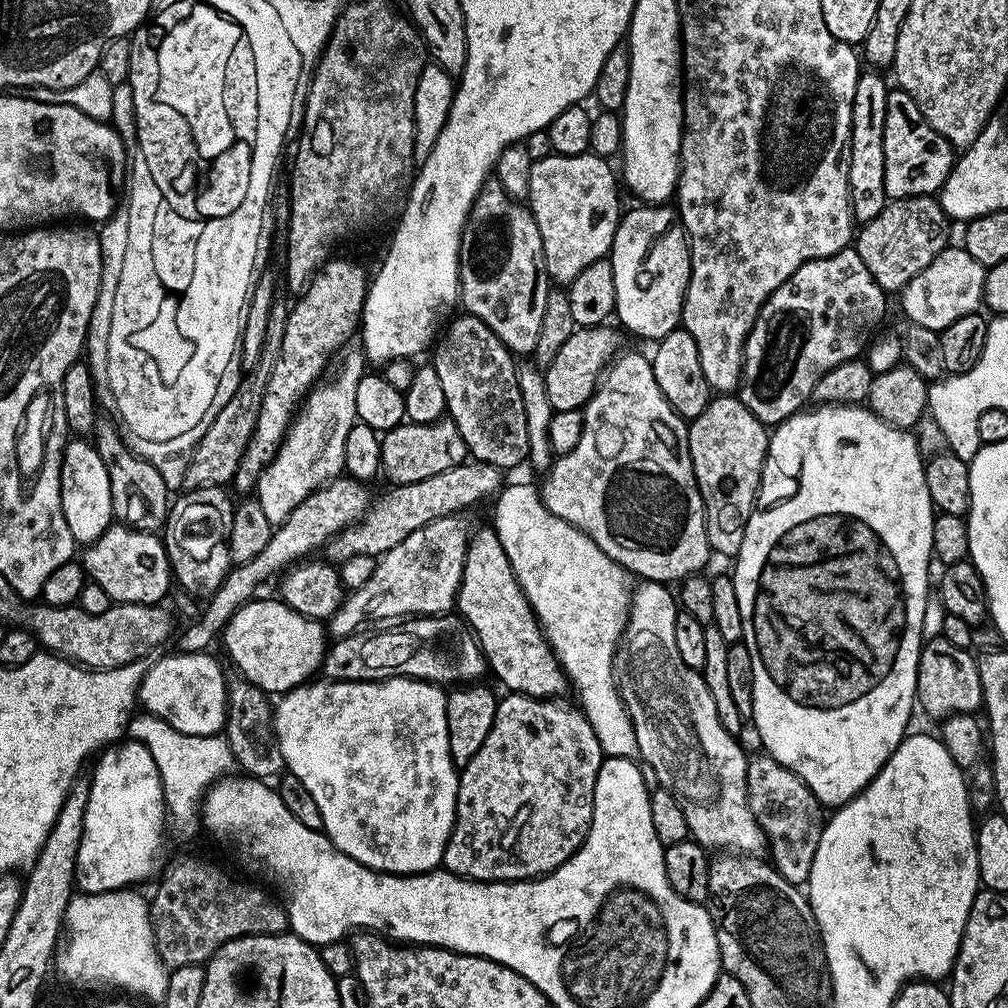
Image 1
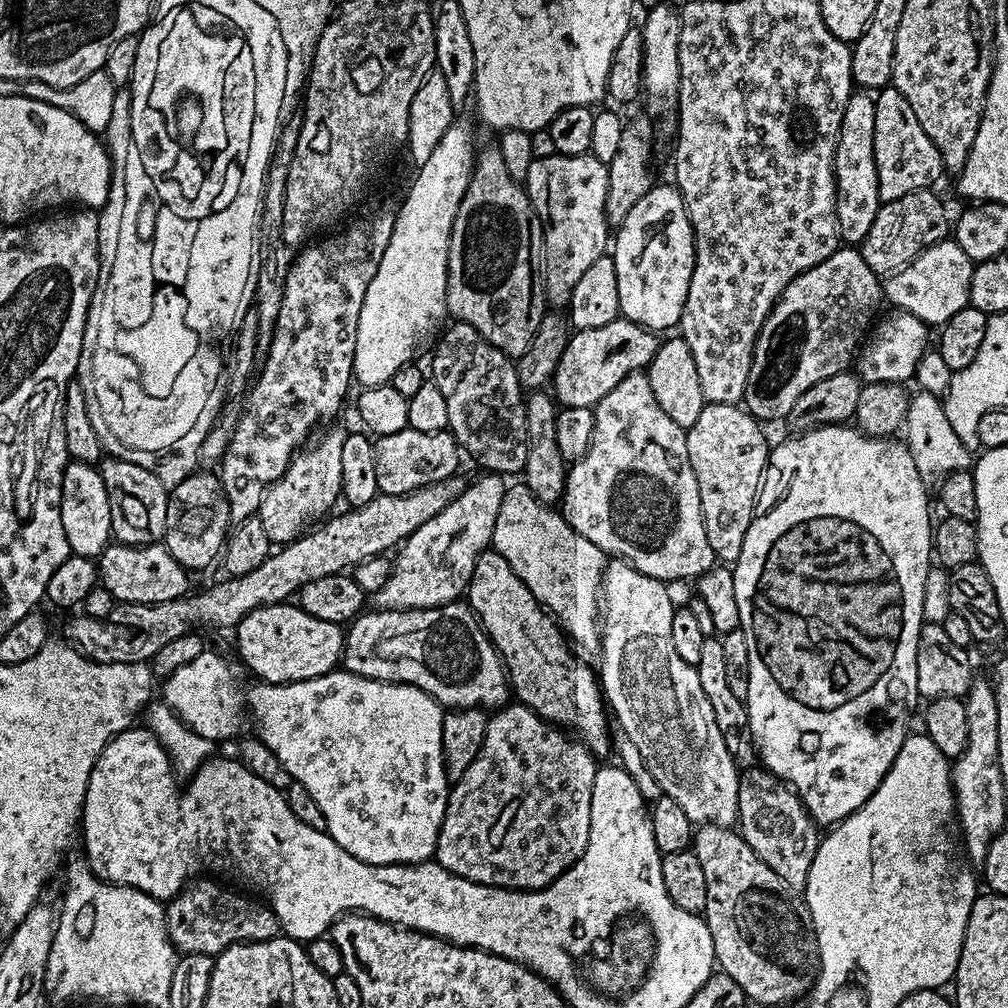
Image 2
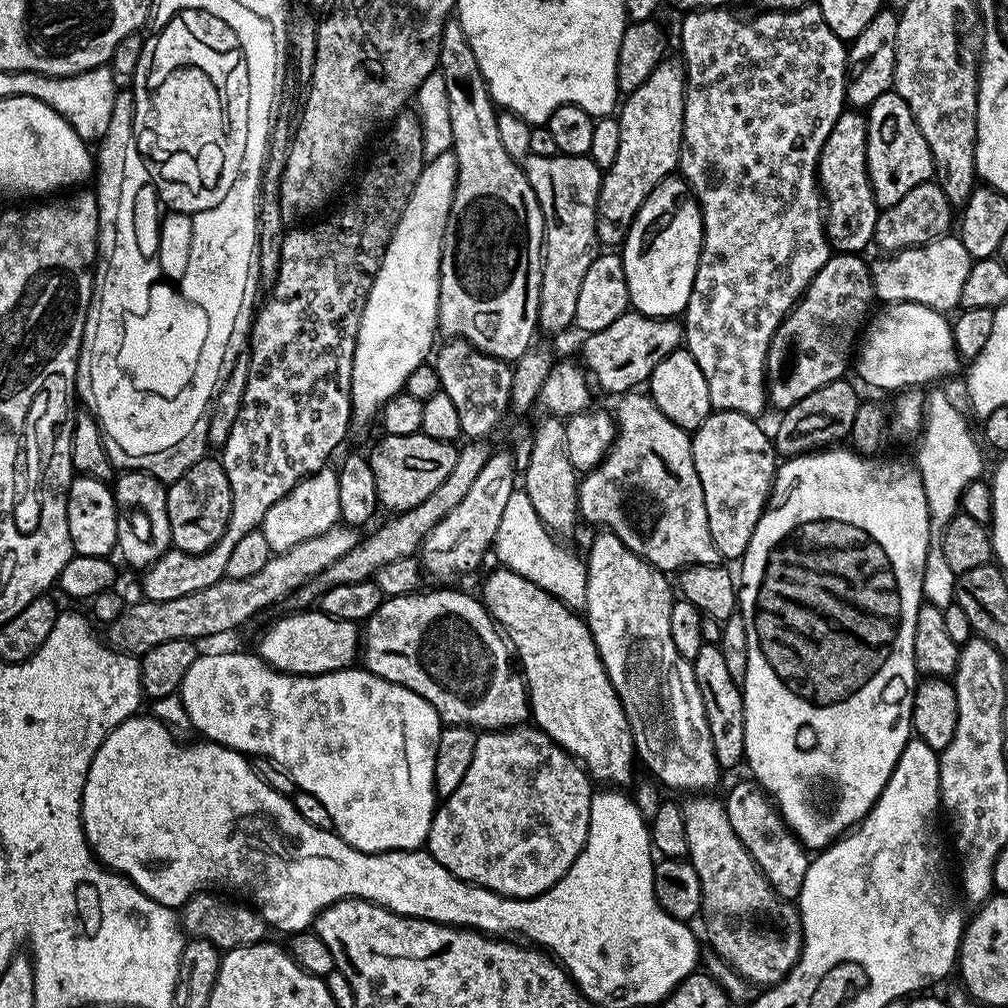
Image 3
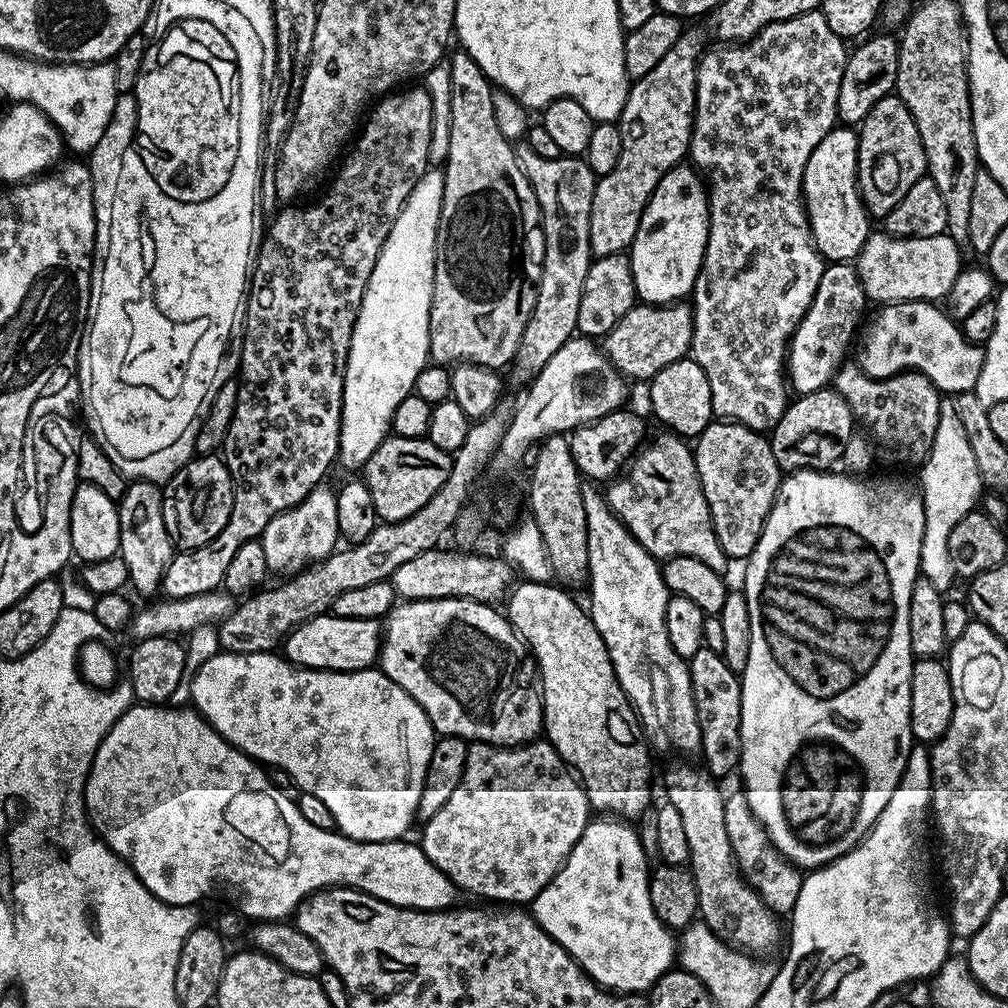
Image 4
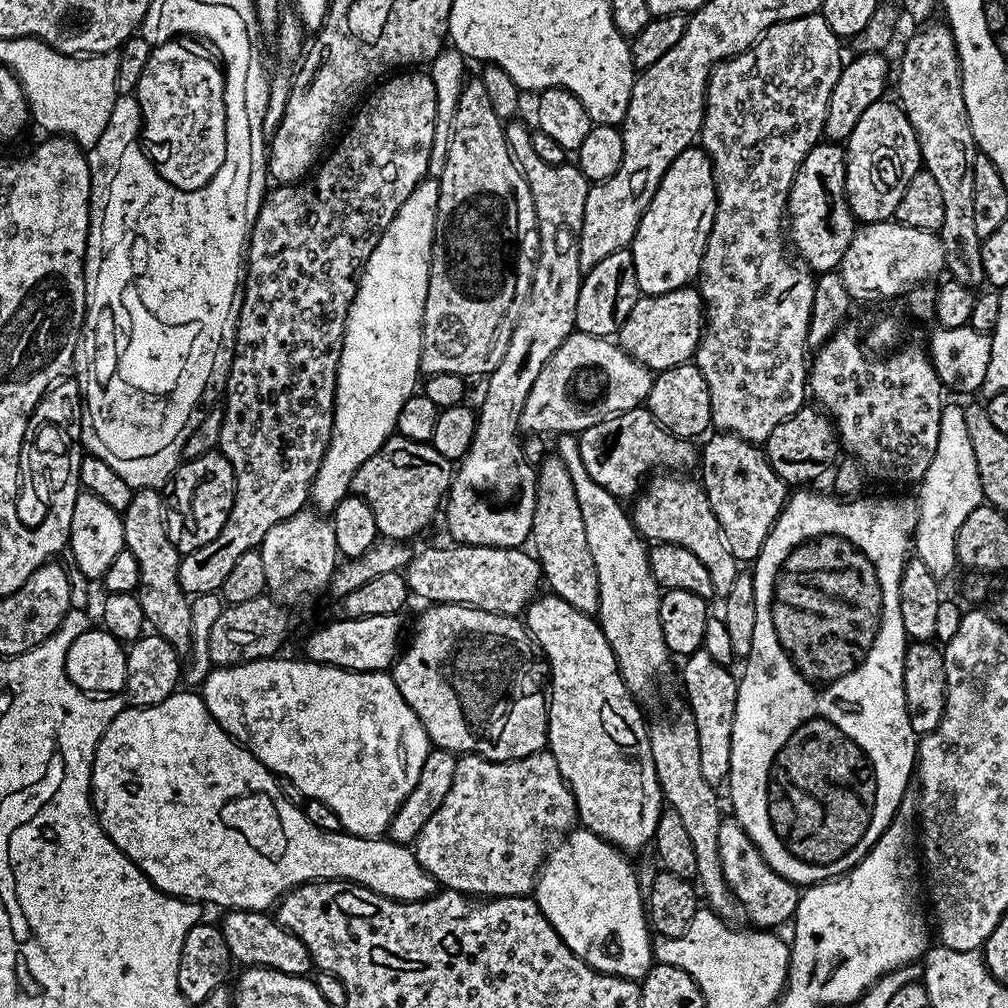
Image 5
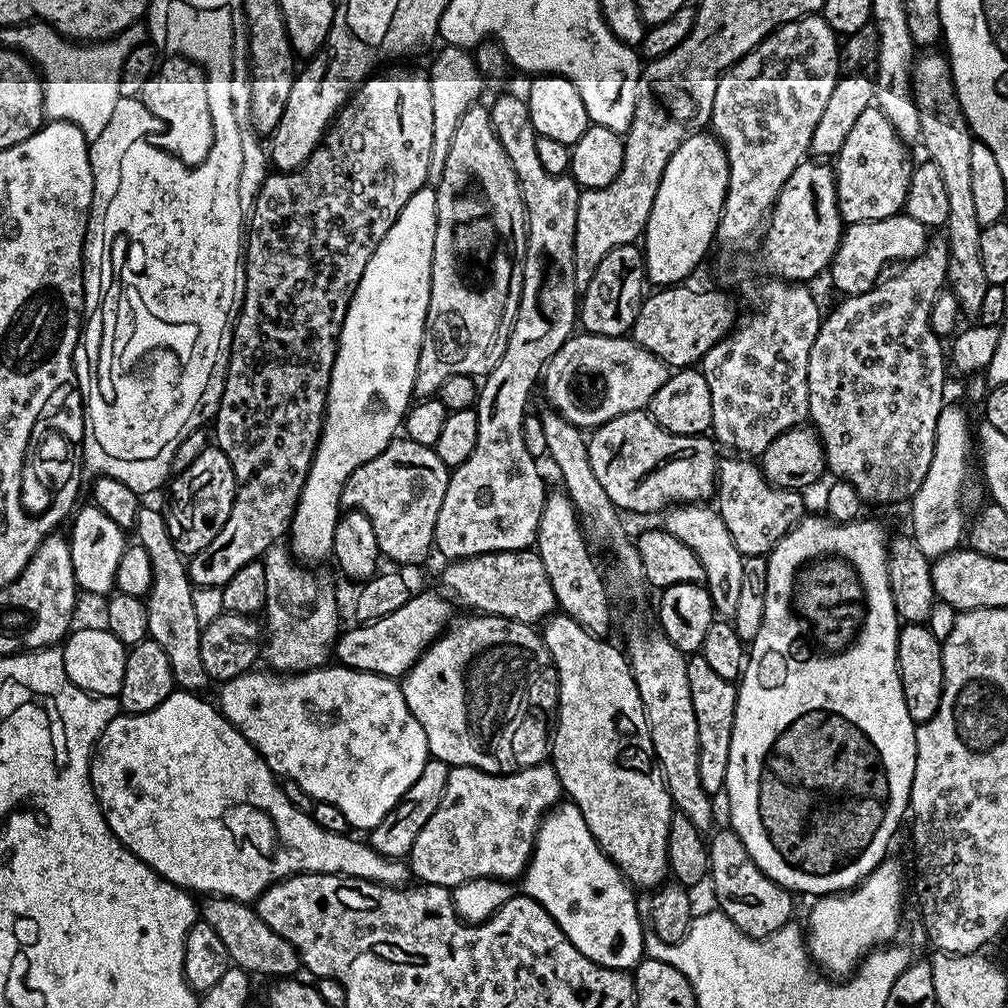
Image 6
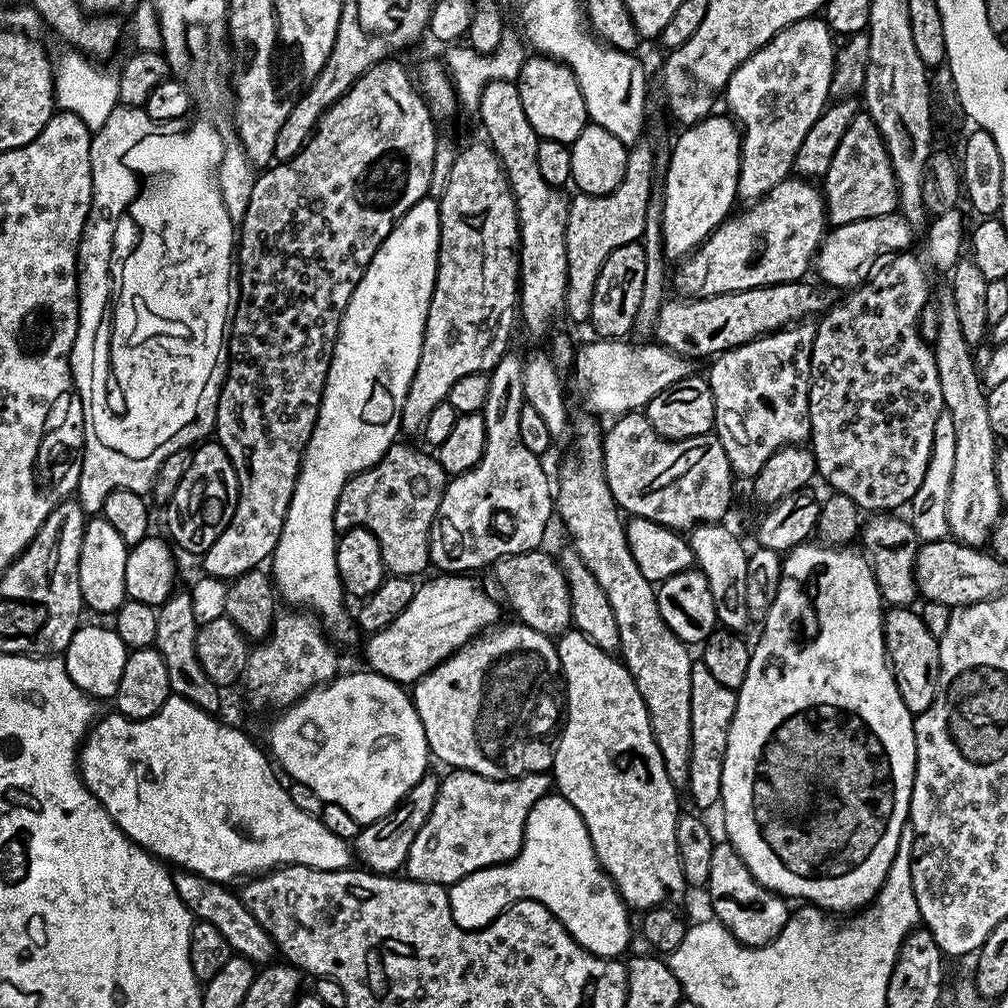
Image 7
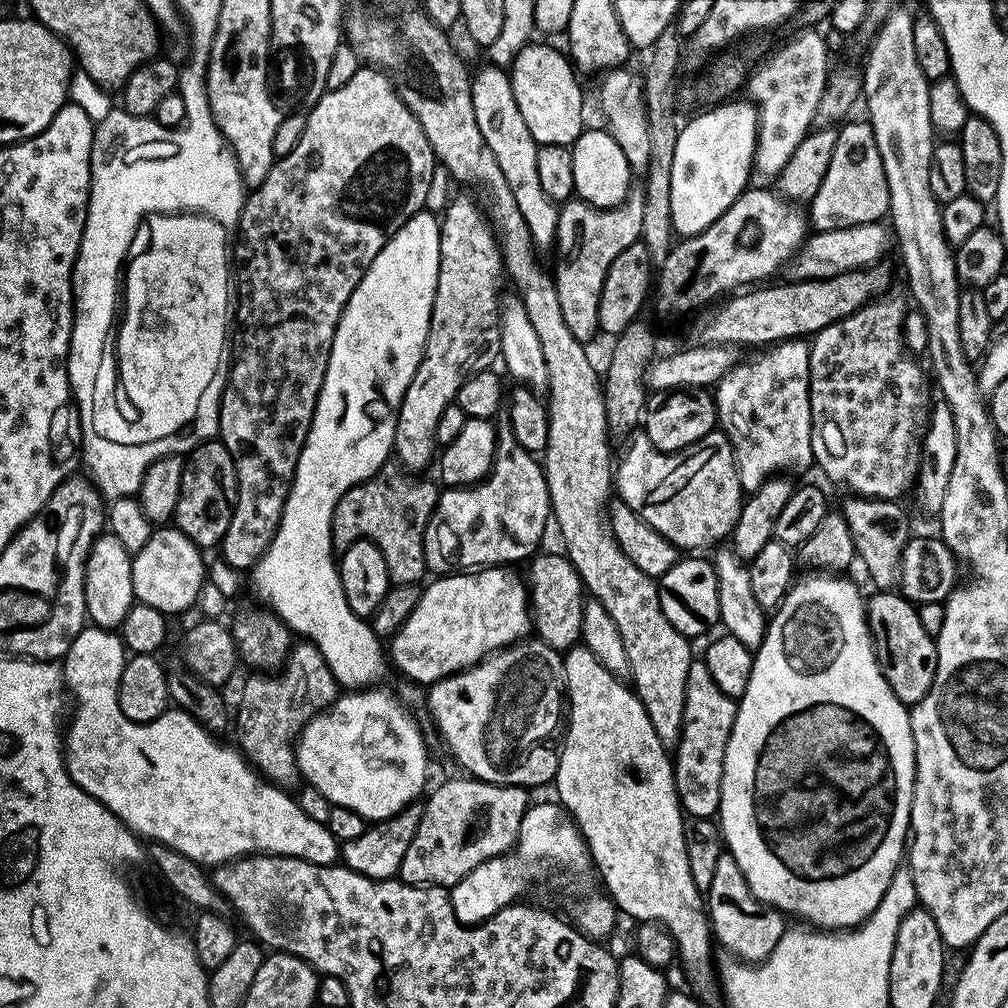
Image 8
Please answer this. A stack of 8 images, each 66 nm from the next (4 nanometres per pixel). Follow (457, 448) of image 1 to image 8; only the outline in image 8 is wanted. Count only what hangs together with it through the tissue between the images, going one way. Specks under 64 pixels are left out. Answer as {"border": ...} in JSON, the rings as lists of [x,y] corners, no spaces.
{"border":[[[399,462],[382,465],[366,482],[346,490],[332,515],[332,547],[337,553],[354,542],[369,540],[386,558],[388,579],[393,585],[420,584],[428,572],[424,535],[436,509],[438,488],[425,477],[413,474]]]}

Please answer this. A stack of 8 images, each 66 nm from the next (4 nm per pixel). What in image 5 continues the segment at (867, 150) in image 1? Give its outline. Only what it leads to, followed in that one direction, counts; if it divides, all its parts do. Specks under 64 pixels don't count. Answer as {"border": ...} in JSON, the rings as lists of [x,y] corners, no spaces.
{"border":[[[836,142],[815,144],[810,154],[806,154],[788,195],[786,232],[791,247],[795,255],[818,274],[839,267],[856,229],[856,219],[845,193],[844,153],[845,149]]]}

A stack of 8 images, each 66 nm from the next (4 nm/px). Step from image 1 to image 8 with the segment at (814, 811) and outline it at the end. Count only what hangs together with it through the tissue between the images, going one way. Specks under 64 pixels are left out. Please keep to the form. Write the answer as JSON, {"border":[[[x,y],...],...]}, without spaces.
{"border":[[[731,854],[718,858],[718,867],[714,870],[714,878],[706,894],[706,911],[715,943],[719,947],[721,944],[729,957],[746,964],[762,963],[772,953],[774,946],[778,946],[778,938],[782,938],[786,930],[785,913],[763,904],[756,897]]]}

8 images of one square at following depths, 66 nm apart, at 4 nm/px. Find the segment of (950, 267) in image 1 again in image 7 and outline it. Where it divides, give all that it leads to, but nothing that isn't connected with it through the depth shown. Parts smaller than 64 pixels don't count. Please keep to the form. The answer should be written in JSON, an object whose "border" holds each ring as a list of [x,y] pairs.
{"border":[[[896,212],[878,218],[835,225],[820,243],[814,261],[815,271],[820,271],[821,278],[836,288],[855,289],[871,277],[881,258],[905,251],[911,245],[908,243],[912,240],[912,232],[914,232],[913,225]]]}

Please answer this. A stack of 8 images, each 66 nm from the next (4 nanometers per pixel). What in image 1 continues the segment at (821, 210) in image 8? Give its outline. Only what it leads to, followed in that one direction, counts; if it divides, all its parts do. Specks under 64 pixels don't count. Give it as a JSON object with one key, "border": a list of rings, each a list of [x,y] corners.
{"border":[[[899,90],[889,91],[886,98],[886,128],[882,134],[882,150],[886,156],[885,194],[889,201],[939,193],[946,178],[952,173],[952,143],[935,132],[930,122],[926,122],[914,98]]]}

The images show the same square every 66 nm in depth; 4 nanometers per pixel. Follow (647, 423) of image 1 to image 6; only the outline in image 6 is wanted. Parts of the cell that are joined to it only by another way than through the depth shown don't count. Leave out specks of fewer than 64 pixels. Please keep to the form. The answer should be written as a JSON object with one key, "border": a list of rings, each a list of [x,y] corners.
{"border":[[[704,502],[681,504],[669,507],[663,513],[662,519],[665,532],[674,534],[678,542],[686,542],[686,546],[690,546],[694,554],[698,554],[698,562],[702,562],[704,584],[712,599],[713,609],[724,618],[735,616],[739,592],[742,590],[744,555],[738,550],[738,546],[734,546],[734,538],[730,538],[730,530],[726,530],[726,522],[722,522],[719,511]]]}

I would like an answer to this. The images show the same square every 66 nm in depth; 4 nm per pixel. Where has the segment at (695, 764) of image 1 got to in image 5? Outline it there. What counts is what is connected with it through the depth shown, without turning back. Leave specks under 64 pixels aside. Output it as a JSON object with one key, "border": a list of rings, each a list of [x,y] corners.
{"border":[[[560,434],[555,440],[555,455],[566,462],[566,470],[570,470],[570,478],[574,481],[574,494],[578,494],[582,522],[586,525],[586,543],[594,558],[594,570],[598,570],[600,629],[614,650],[626,686],[641,705],[647,706],[659,694],[660,683],[668,676],[670,659],[660,621],[662,589],[650,570],[649,549],[637,532],[631,515],[620,505],[623,503],[586,474],[579,439],[572,434]]]}

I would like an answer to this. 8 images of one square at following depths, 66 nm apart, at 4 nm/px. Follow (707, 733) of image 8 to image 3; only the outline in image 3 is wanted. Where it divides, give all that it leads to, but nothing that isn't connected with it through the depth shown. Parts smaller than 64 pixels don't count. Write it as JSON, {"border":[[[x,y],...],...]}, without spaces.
{"border":[[[704,644],[692,661],[694,678],[702,694],[702,706],[706,706],[706,722],[710,726],[710,742],[714,742],[714,758],[718,758],[721,769],[736,768],[745,763],[746,714],[744,713],[744,693],[741,685],[730,678],[726,658],[719,644]]]}

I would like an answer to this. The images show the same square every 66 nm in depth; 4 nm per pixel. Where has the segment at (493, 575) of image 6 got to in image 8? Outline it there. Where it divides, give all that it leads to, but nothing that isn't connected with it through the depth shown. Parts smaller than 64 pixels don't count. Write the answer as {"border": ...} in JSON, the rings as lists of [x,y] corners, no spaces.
{"border":[[[559,551],[558,553],[543,552],[533,555],[527,565],[529,568],[528,576],[526,575],[526,587],[530,597],[530,615],[535,635],[563,654],[581,643],[580,631],[586,589],[584,583],[580,581],[578,570],[574,570],[567,555]]]}

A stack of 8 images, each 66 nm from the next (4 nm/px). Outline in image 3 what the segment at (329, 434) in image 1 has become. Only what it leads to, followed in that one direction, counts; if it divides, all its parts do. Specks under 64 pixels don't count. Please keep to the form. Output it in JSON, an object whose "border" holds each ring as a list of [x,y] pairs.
{"border":[[[325,466],[313,476],[307,476],[286,498],[274,502],[270,510],[266,510],[266,518],[260,523],[259,531],[266,534],[266,542],[270,542],[273,553],[285,552],[300,542],[310,538],[318,538],[333,526],[341,523],[340,503],[338,502],[338,478],[331,467]]]}

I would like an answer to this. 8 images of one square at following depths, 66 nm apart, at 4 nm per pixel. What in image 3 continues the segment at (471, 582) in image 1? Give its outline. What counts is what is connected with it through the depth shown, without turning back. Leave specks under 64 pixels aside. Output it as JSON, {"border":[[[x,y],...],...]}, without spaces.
{"border":[[[496,566],[485,578],[482,603],[514,649],[519,671],[528,687],[528,706],[535,727],[541,728],[555,744],[562,746],[575,760],[580,761],[593,781],[601,780],[604,786],[631,785],[632,771],[638,768],[636,743],[626,718],[626,710],[606,674],[606,666],[598,654],[587,619],[579,611],[567,608],[546,590],[534,586],[534,582],[503,566]]]}

